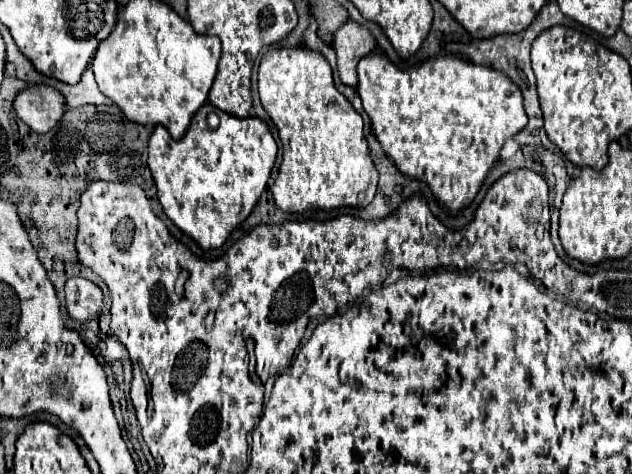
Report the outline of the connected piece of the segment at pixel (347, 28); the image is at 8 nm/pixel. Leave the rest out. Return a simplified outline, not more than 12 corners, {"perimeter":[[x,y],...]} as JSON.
{"perimeter":[[348,19],[332,45],[342,83],[356,87],[356,65],[372,53],[376,39]]}

